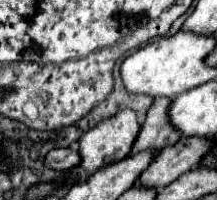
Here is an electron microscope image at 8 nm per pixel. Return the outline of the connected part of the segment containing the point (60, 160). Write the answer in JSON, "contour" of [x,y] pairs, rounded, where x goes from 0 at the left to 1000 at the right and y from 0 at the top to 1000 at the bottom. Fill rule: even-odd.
{"contour":[[[346,735],[244,745],[207,775],[207,835],[253,855],[318,855],[318,845],[346,845],[364,815],[373,815],[373,775]]]}

